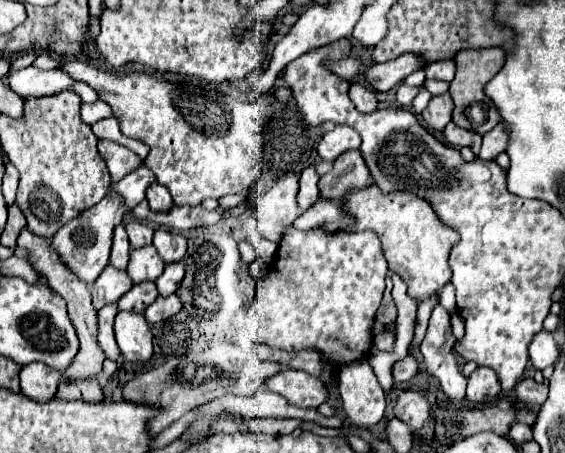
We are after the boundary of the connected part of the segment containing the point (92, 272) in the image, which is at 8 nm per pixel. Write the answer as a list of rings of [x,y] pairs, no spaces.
[[[106,195],[100,203],[80,213],[80,217],[68,221],[60,231],[52,237],[50,245],[60,255],[60,261],[82,281],[92,285],[102,269],[108,265],[110,245],[112,245],[112,231],[122,221],[126,213],[124,203],[120,203],[120,195]]]

